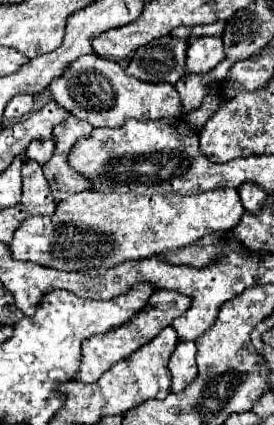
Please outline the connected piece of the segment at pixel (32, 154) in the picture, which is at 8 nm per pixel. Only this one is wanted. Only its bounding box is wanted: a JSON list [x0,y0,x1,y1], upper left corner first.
[25,138,55,166]

